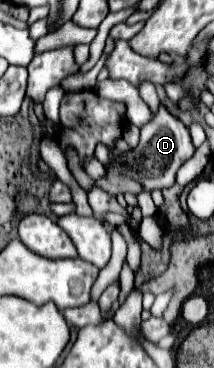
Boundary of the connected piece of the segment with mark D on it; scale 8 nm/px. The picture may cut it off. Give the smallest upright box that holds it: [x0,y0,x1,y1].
[94,106,194,196]

